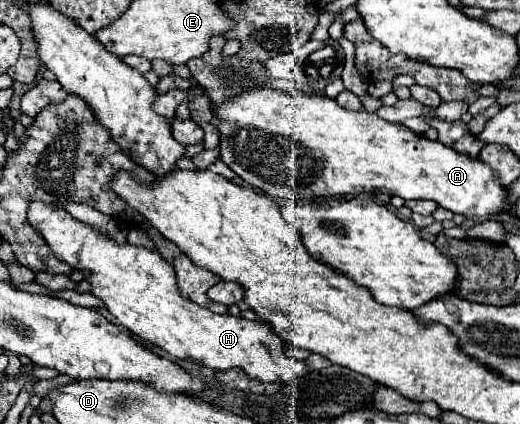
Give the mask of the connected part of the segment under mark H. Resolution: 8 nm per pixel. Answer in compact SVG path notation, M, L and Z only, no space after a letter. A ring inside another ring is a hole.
M31 202L29 222L41 232L41 236L45 238L45 242L49 244L49 248L53 250L53 254L57 258L61 258L69 266L73 266L77 270L83 270L87 274L87 280L93 286L93 294L99 296L105 302L107 310L117 318L117 322L121 326L125 326L131 334L139 336L141 340L159 346L169 356L181 358L181 360L193 360L193 362L197 362L201 366L207 366L211 370L241 368L245 374L249 374L249 378L255 378L255 380L261 380L261 382L285 384L285 382L299 380L299 378L303 378L305 374L311 372L305 360L291 358L285 352L283 340L271 330L271 326L267 322L235 318L231 314L215 314L209 308L197 306L191 300L183 298L181 292L179 292L177 280L175 280L173 266L169 262L165 262L159 256L159 252L139 248L139 246L131 246L131 244L119 246L115 240L109 240L107 236L99 234L89 224L83 224L83 222L75 220L63 208L51 208L51 206L45 206L43 202Z

